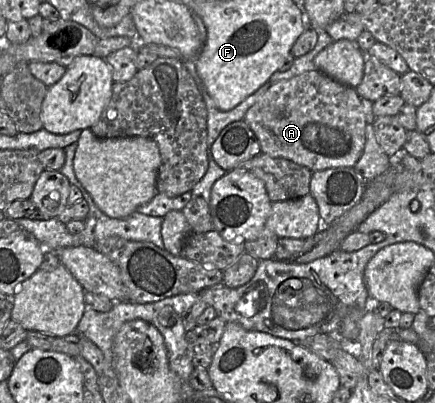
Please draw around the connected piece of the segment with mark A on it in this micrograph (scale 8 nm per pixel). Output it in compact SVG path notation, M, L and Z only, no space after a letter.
M315 69L271 86L246 112L245 123L257 137L261 153L284 158L312 172L329 168L354 167L365 146L366 120L356 89Z

